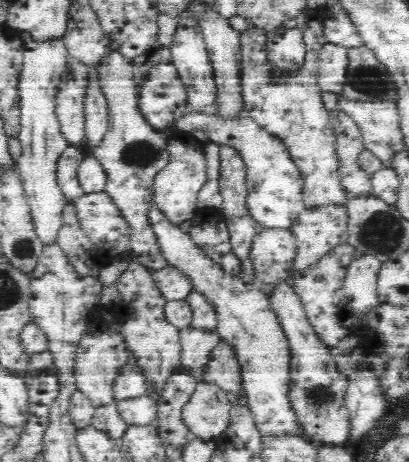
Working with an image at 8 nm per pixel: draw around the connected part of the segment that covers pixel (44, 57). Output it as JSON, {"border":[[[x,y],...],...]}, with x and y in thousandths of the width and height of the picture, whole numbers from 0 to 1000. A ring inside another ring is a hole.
{"border":[[[156,82],[117,89],[68,84],[59,93],[56,141],[42,186],[51,240],[44,301],[56,331],[39,348],[39,370],[56,396],[90,511],[108,530],[139,522],[156,446],[174,437],[154,424],[154,413],[139,398],[142,344],[174,312],[154,294],[137,249],[137,203],[169,123]]]}

